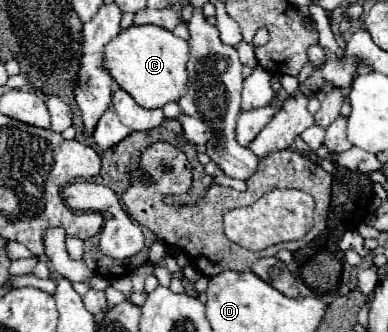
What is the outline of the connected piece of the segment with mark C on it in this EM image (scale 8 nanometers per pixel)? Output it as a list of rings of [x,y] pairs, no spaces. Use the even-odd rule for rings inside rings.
[[[131,25],[129,29],[123,29],[117,37],[113,37],[105,45],[105,57],[103,57],[103,69],[111,73],[111,77],[117,81],[117,85],[127,91],[143,109],[157,109],[171,101],[179,101],[179,97],[185,93],[187,87],[187,69],[185,63],[189,59],[189,43],[185,39],[175,37],[169,29],[157,27],[157,25]]]

